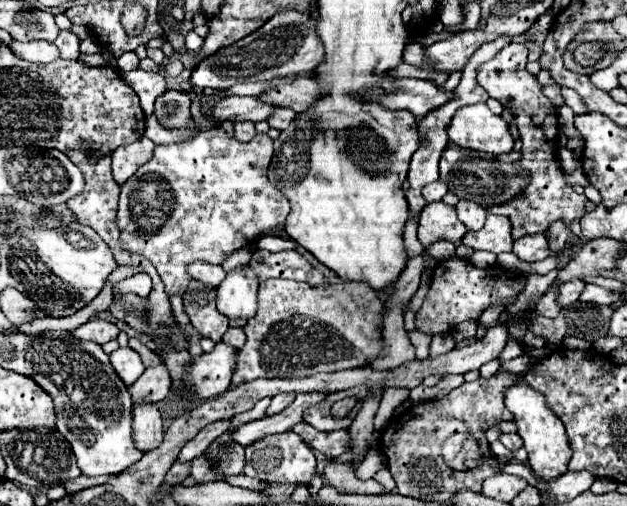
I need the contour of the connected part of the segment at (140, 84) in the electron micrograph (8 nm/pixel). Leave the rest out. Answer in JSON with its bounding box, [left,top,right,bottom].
[123,69,167,115]

